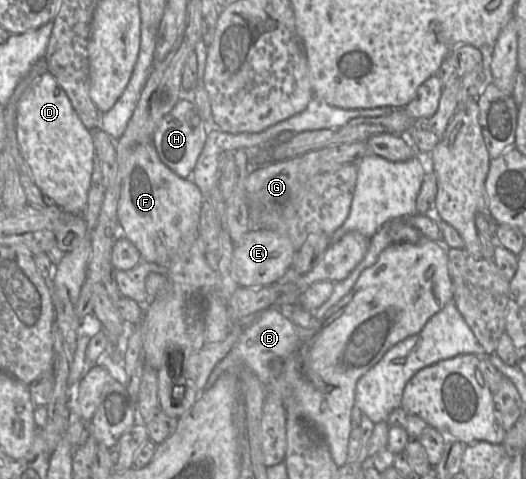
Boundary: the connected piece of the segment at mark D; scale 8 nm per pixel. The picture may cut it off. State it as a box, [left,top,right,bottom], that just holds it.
[16,73,95,215]

